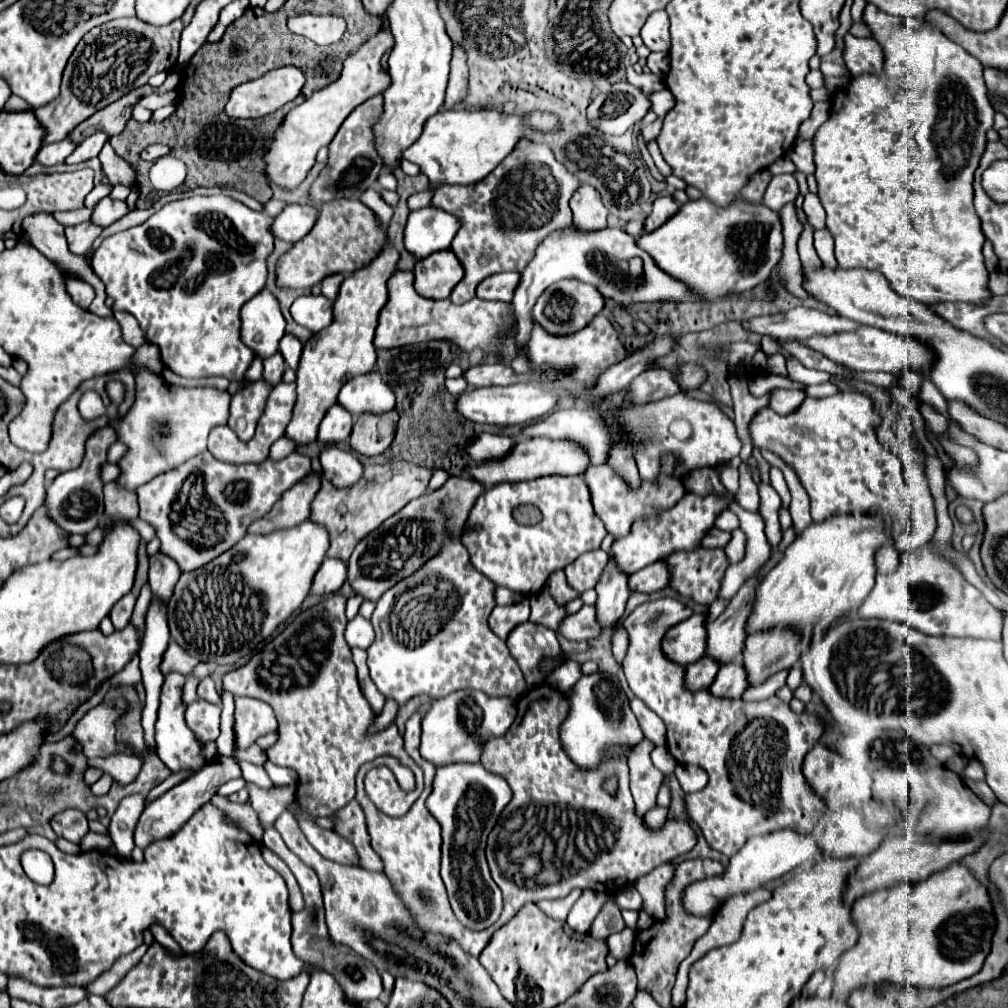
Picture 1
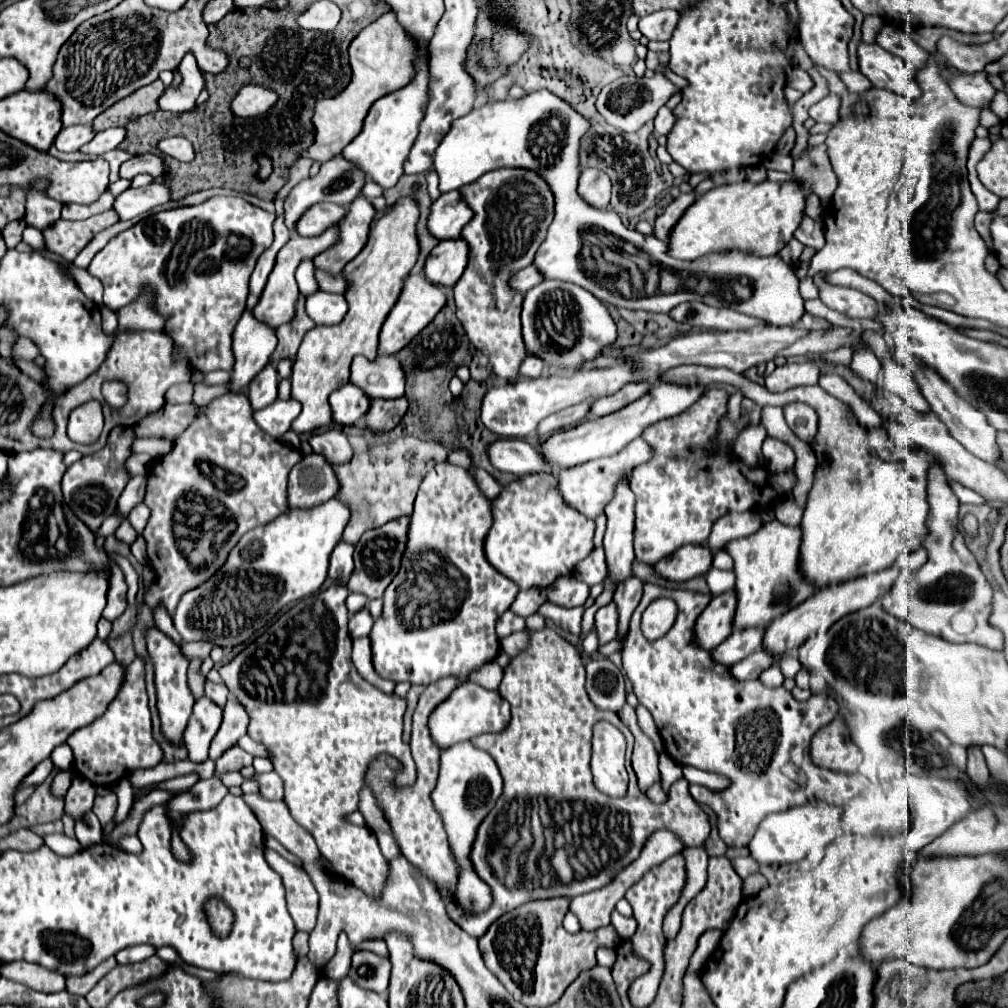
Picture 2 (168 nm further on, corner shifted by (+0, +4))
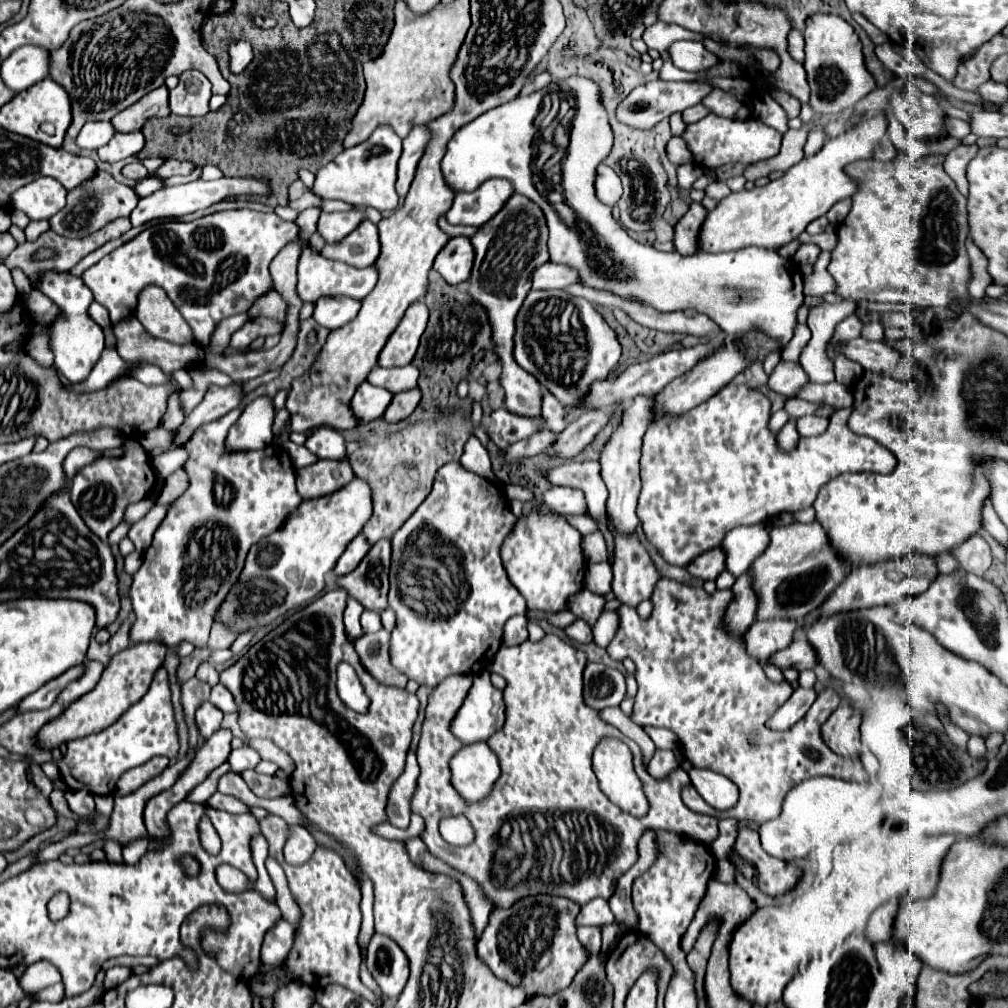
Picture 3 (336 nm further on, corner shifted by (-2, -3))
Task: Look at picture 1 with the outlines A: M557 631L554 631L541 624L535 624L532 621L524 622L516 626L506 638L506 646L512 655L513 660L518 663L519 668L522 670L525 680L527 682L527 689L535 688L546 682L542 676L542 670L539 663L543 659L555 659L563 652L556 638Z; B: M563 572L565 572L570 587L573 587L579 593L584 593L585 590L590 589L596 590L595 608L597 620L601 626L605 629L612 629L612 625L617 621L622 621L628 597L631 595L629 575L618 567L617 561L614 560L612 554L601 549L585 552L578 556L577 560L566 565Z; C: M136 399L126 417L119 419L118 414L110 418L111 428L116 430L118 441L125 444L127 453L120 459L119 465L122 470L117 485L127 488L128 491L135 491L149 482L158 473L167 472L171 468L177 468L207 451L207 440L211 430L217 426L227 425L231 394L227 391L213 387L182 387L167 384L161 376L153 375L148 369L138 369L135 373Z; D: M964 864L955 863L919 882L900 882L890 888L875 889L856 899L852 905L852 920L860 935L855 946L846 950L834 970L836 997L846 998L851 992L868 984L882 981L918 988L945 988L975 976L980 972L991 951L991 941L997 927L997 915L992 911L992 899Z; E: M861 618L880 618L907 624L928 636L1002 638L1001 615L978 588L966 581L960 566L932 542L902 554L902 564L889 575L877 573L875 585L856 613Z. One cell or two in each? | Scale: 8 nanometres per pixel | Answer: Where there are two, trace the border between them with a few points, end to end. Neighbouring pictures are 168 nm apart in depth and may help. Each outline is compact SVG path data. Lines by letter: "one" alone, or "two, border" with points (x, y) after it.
A: one
B: two, border (610, 554), (594, 585), (595, 588)
C: one
D: one
E: one

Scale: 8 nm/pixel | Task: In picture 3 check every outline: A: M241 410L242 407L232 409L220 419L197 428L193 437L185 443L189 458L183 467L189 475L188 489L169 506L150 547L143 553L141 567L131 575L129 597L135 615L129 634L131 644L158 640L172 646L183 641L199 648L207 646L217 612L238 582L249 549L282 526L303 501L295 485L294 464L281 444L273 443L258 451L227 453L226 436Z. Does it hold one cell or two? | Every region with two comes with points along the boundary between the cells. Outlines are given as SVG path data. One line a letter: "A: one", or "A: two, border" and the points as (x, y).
A: one

